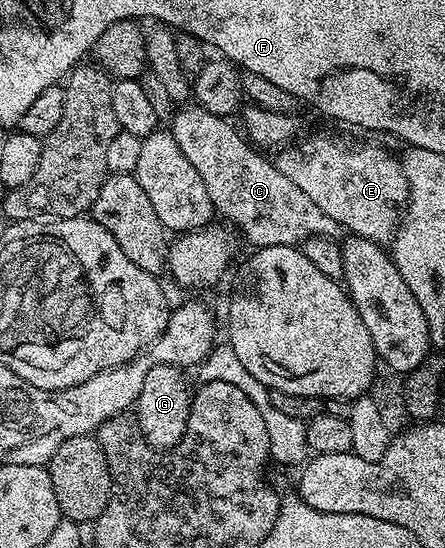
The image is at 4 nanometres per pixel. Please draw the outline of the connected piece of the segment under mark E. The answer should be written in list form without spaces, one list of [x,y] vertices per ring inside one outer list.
[[[313,134],[299,142],[286,145],[278,153],[282,153],[275,158],[279,172],[283,172],[283,176],[291,176],[291,180],[295,180],[295,184],[311,196],[311,201],[321,211],[327,212],[331,220],[340,224],[342,231],[359,238],[369,238],[373,242],[392,243],[409,200],[409,185],[400,157],[392,158],[381,146],[348,146],[329,134]]]

